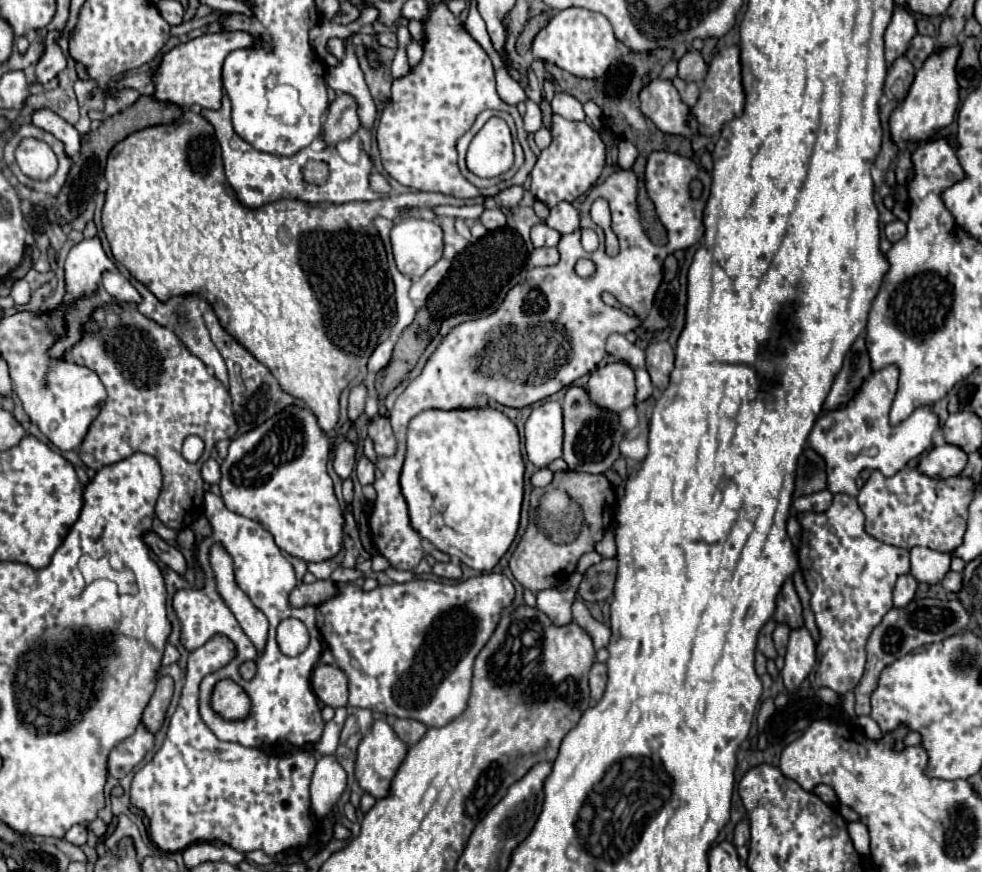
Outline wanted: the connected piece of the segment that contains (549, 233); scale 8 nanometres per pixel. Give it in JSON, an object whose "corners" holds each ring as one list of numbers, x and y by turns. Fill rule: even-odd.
{"corners":[[536,223,532,227,532,243,534,247,552,247,558,245,560,233,556,229,550,229,546,223]]}

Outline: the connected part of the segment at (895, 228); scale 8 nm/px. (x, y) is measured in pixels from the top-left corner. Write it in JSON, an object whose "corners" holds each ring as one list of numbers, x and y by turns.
{"corners":[[892,221,892,223,886,225,884,233,886,233,886,237,888,237,890,243,896,243,896,241,900,241,900,239,906,235,906,223,902,223,902,221]]}

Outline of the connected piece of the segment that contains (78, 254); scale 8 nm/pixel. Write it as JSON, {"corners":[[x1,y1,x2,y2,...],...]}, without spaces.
{"corners":[[98,237,82,239,80,243,76,243,64,263,64,277,68,283,64,303,72,303,82,293,96,291,102,273,112,269,116,269,116,265,104,253]]}

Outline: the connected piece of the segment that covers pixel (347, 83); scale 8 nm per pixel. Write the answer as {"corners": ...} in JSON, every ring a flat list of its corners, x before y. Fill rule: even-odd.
{"corners":[[346,47,346,57,342,59,340,67,332,67,326,73,326,83,336,93,346,93,354,97,358,105,358,117,360,125,366,129,374,127,376,121,376,105,368,91,368,85,364,81,364,73,360,69,360,63,356,59,356,53,352,47]]}

